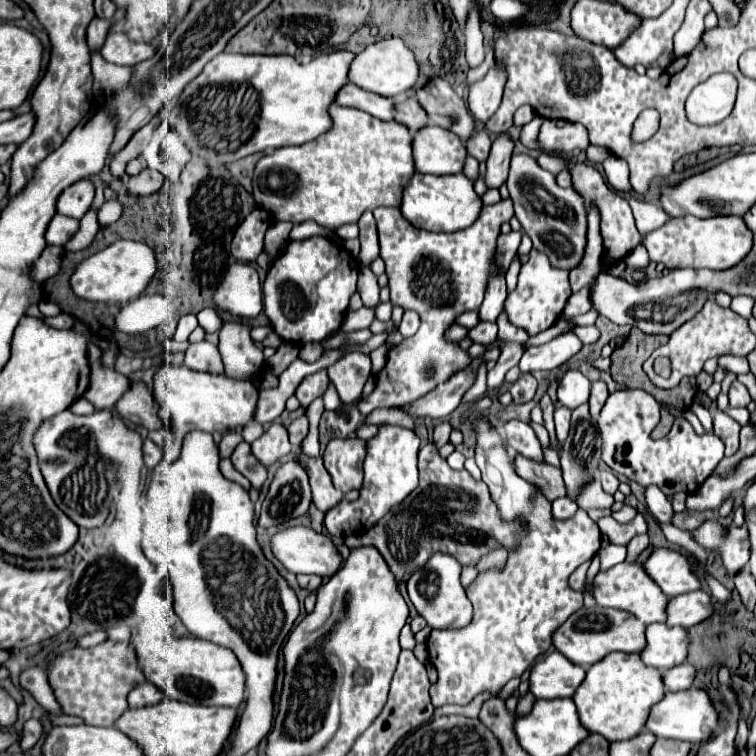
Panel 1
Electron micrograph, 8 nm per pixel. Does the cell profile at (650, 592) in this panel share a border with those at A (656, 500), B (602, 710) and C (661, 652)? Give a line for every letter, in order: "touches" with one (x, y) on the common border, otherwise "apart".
A: apart
B: apart
C: touches (655, 622)

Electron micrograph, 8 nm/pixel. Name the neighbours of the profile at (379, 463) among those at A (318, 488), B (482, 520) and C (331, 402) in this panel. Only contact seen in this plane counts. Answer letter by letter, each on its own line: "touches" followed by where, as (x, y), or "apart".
A: touches (334, 506)
B: touches (395, 505)
C: apart

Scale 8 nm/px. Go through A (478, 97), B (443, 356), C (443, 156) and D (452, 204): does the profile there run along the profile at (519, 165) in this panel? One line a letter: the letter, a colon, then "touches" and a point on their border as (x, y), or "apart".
A: apart
B: touches (512, 205)
C: apart
D: apart

